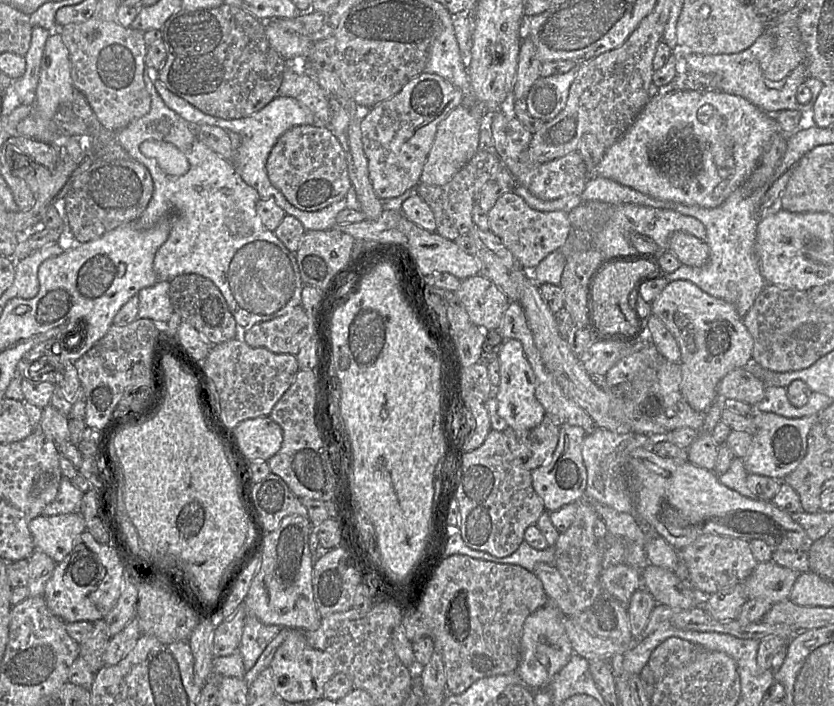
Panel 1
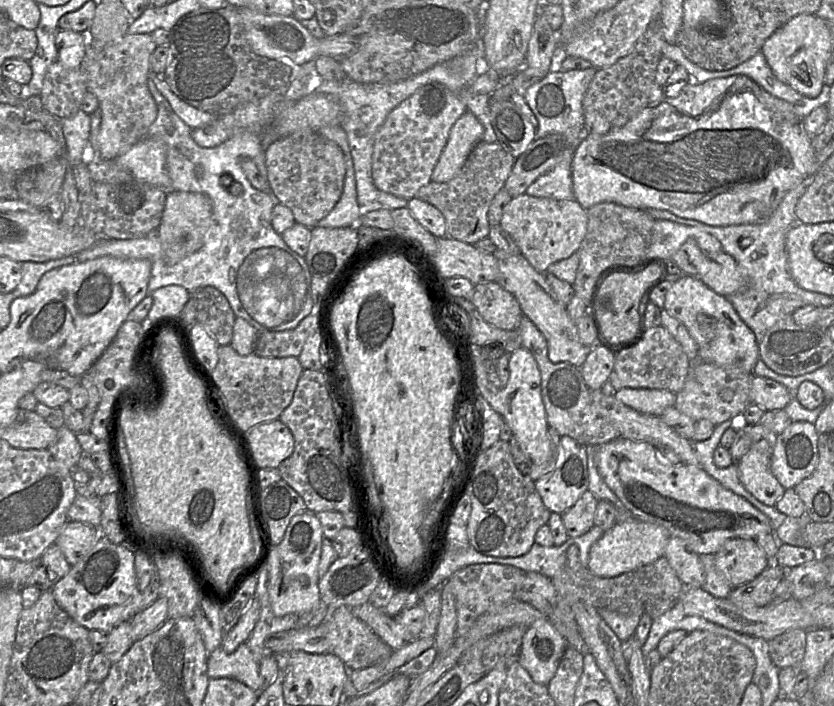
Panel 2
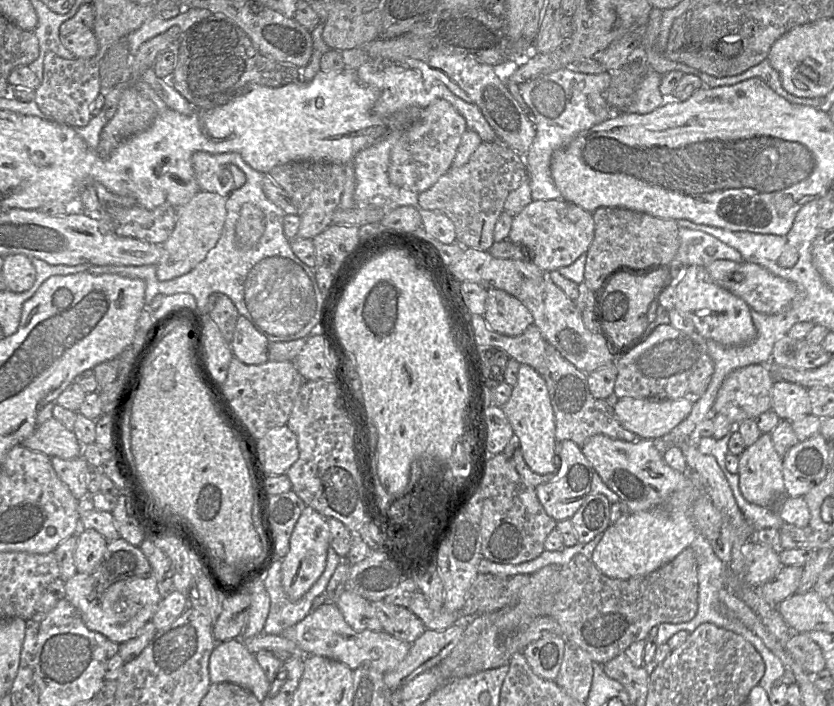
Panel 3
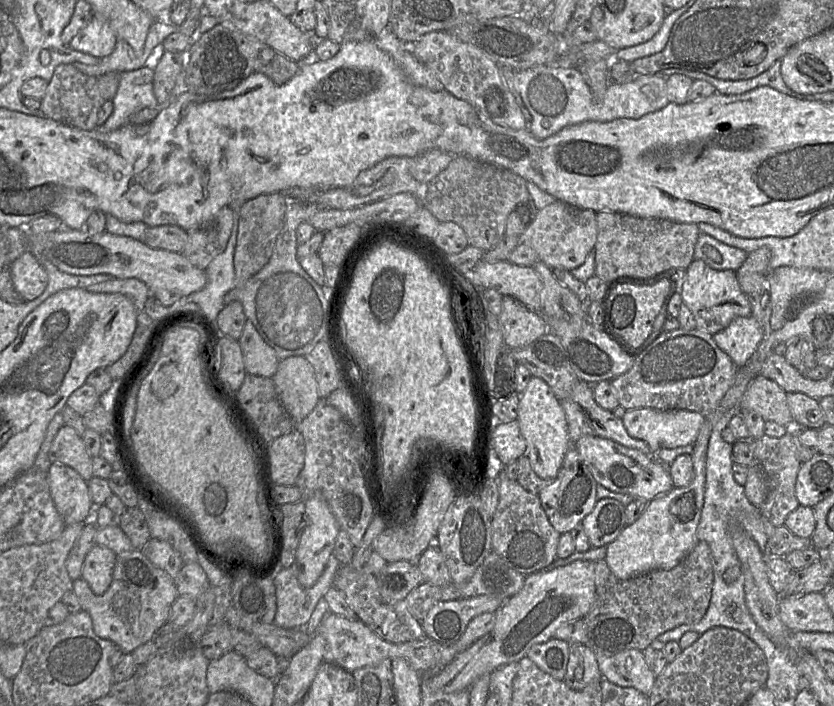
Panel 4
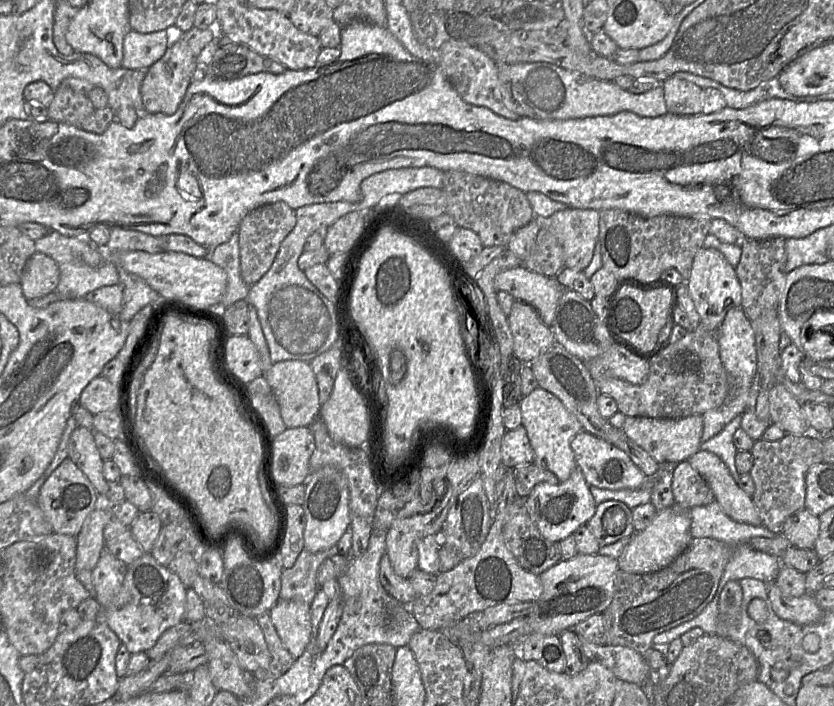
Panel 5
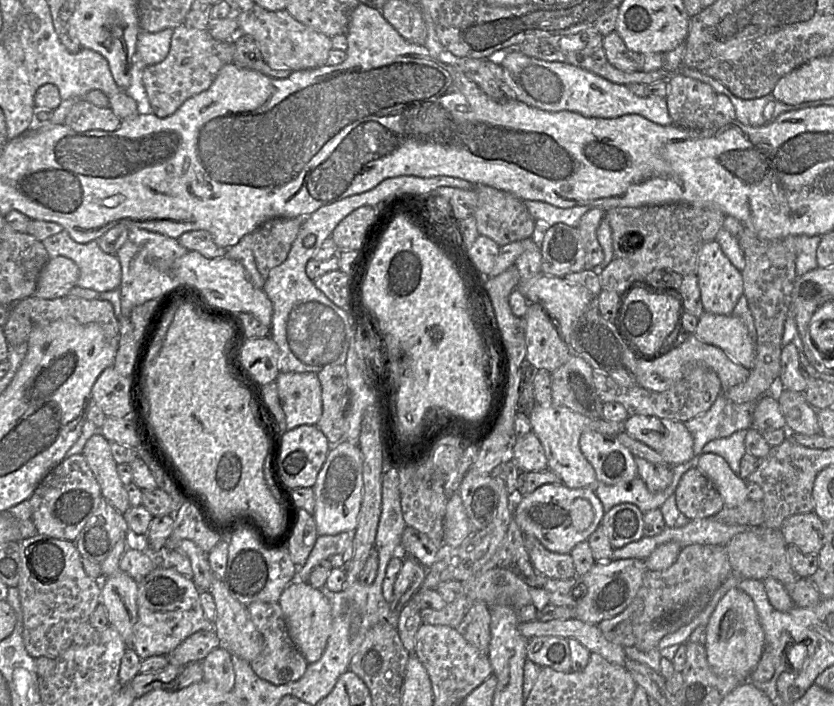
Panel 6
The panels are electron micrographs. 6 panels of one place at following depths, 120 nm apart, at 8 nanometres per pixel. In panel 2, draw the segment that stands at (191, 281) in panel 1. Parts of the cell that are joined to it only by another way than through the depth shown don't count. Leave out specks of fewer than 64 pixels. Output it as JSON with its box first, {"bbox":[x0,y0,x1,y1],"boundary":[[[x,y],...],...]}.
{"bbox":[189,286,236,345],"boundary":[[[212,286],[189,292],[197,301],[197,323],[200,323],[219,345],[230,345],[236,315],[225,295]]]}

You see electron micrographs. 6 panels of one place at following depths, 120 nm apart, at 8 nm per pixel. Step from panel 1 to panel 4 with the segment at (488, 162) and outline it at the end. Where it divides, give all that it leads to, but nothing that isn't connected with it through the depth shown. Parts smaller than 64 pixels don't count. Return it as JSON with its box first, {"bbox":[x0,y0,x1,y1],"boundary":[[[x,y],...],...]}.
{"bbox":[421,155,531,251],"boundary":[[[455,155],[447,168],[428,183],[428,190],[421,204],[440,222],[458,224],[465,231],[469,245],[489,251],[503,238],[509,214],[518,206],[530,202],[531,195],[527,190],[527,181],[520,175],[467,155]]]}

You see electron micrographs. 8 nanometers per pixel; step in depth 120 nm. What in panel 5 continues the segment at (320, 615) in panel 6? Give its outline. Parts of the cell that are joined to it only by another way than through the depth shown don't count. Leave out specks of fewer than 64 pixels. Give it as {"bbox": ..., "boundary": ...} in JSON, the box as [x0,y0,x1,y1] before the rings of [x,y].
{"bbox":[269,599,311,659],"boundary":[[[279,599],[269,612],[281,641],[295,659],[302,656],[311,640],[310,605]]]}

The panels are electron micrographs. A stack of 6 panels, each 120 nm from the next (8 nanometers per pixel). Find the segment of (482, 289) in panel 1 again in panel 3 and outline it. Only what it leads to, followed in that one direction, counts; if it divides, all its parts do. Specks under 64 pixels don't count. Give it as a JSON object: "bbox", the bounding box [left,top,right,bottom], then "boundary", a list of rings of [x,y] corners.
{"bbox":[484,289,533,337],"boundary":[[[500,289],[487,290],[484,318],[493,331],[515,337],[533,325],[531,312],[515,296]]]}

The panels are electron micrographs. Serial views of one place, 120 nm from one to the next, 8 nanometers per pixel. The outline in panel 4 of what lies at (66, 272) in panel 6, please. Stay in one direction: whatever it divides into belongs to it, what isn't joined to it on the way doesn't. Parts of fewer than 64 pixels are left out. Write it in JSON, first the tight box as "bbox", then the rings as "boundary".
{"bbox":[9,252,48,301],"boundary":[[[23,252],[9,267],[12,285],[14,289],[26,301],[32,301],[39,297],[48,285],[48,274],[37,258],[30,252]]]}

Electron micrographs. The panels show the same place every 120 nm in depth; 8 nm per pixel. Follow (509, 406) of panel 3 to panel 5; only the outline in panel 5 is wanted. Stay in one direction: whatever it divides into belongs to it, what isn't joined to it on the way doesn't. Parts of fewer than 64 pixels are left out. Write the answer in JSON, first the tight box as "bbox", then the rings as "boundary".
{"bbox":[520,387,583,482],"boundary":[[[537,387],[520,404],[522,426],[527,432],[534,452],[533,463],[555,474],[560,482],[566,481],[577,467],[571,442],[583,430],[581,423],[552,393]]]}

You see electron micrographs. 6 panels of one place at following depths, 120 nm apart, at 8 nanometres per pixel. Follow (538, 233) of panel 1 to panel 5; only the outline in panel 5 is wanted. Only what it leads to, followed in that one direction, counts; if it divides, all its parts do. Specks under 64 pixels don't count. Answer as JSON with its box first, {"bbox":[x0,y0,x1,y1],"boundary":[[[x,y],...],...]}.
{"bbox":[542,208,600,271],"boundary":[[[566,208],[542,221],[542,226],[552,231],[564,249],[565,268],[583,271],[592,261],[599,236],[600,212],[594,209]]]}

